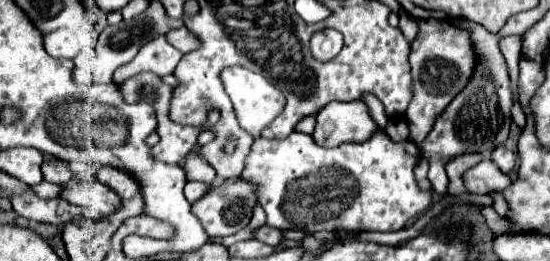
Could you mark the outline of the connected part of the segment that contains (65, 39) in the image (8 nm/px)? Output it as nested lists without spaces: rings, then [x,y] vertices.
[[[55,30],[45,36],[45,50],[53,58],[75,58],[79,54],[79,40],[69,30]]]

